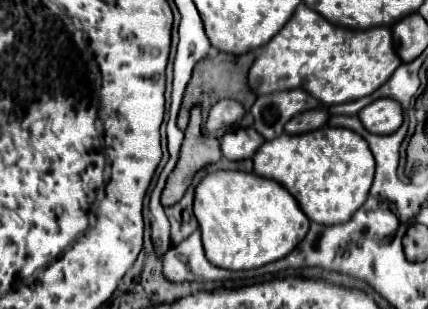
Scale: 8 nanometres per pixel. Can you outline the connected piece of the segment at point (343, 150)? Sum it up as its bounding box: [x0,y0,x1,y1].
[254,126,374,226]

